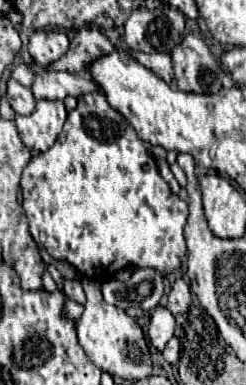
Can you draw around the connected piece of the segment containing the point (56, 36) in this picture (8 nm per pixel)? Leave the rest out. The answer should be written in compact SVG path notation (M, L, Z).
M37 30L29 38L29 54L39 66L57 62L69 48L69 38L61 30Z

